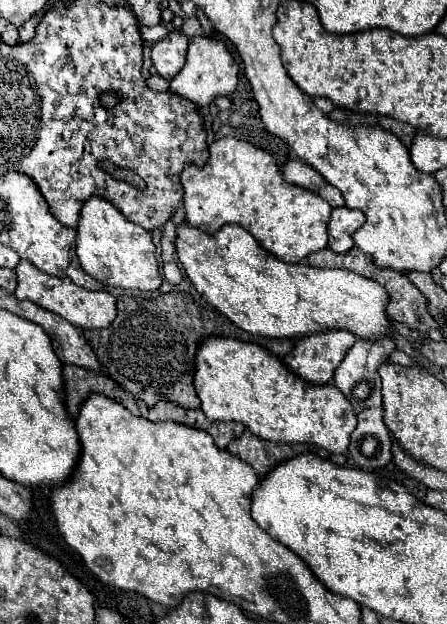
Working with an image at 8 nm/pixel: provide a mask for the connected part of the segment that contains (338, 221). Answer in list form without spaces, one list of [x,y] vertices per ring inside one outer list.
[[[334,208],[328,222],[328,248],[344,254],[354,246],[352,234],[364,224],[364,214],[350,208]]]

